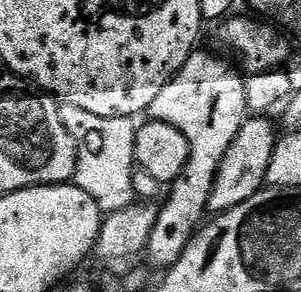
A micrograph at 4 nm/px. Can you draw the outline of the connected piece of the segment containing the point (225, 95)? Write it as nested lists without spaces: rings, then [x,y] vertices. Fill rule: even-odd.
[[[193,51],[190,58],[176,72],[176,77],[166,86],[162,94],[154,98],[150,109],[153,120],[161,120],[182,130],[188,139],[190,158],[184,174],[173,181],[170,196],[157,213],[154,230],[151,231],[146,260],[159,270],[167,270],[177,264],[186,246],[199,231],[205,219],[204,212],[209,209],[210,194],[214,186],[216,171],[220,169],[230,142],[242,130],[244,121],[250,113],[246,106],[245,77],[239,67],[232,68],[228,60],[215,56],[212,52]]]

